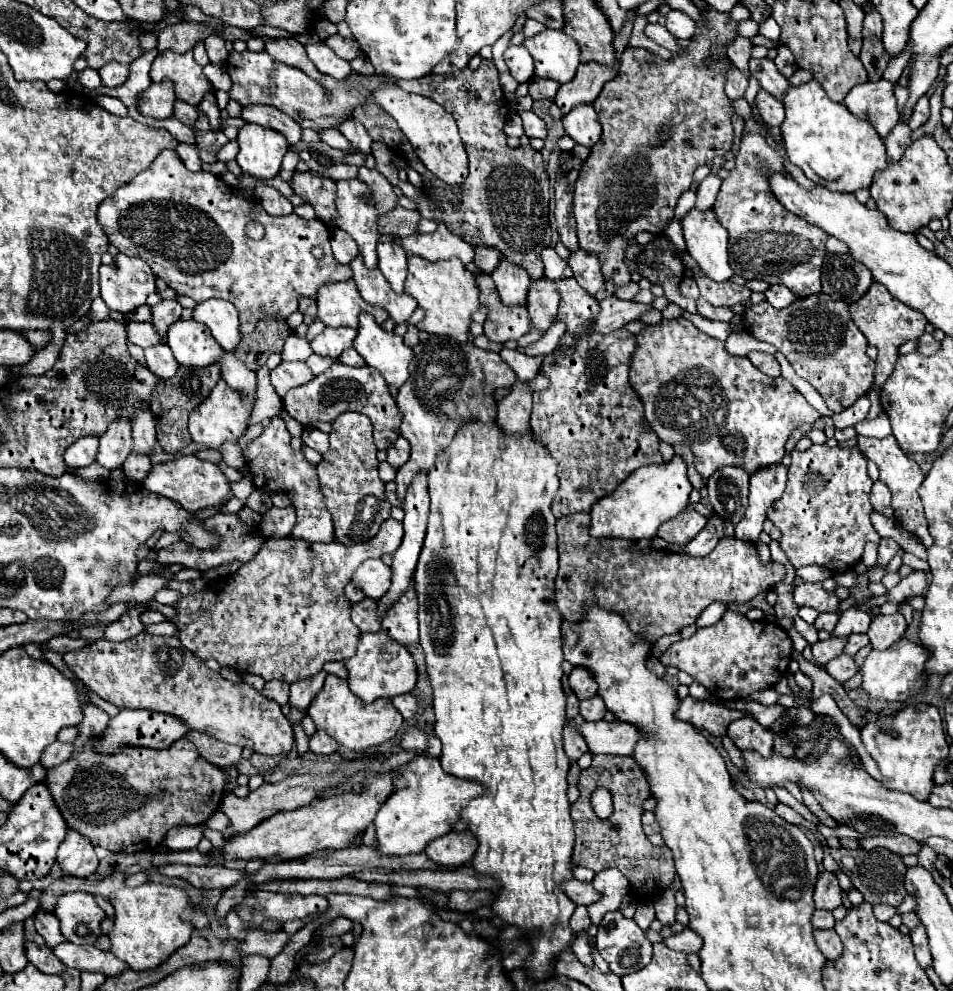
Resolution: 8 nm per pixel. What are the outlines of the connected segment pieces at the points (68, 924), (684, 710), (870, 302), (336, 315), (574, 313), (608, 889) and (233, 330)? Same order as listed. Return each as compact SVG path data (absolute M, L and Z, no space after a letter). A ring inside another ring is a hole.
M87 891L61 895L53 913L61 923L61 935L75 945L93 945L101 935L99 923L105 917L105 911L95 903L95 897Z
M693 697L681 699L679 711L677 711L679 721L687 721L687 723L695 725L697 729L705 729L715 737L723 737L729 723L743 719L747 715L753 717L749 711L737 711L737 709L723 707L719 703L711 703L707 699L699 701Z
M873 283L871 289L859 301L855 301L849 307L849 311L851 311L851 317L853 317L855 325L861 329L861 333L869 341L869 345L877 347L878 356L877 361L875 361L875 385L881 387L887 381L887 377L893 373L895 361L897 361L897 349L905 341L917 341L925 333L927 319L923 317L923 313L919 313L919 311L903 305L889 291L885 291L883 285L877 285L877 283Z
M353 279L343 283L331 281L321 285L315 301L317 301L317 317L329 327L345 325L357 329L357 319L361 311L371 313L379 323L383 323L389 317L383 307L371 305L361 299Z
M561 279L557 285L561 293L559 321L563 321L569 331L583 329L585 323L589 323L589 319L599 313L599 303L573 279Z
M603 869L595 875L595 879L591 881L595 891L601 893L601 899L593 905L587 907L591 923L599 925L603 915L609 911L617 911L623 897L629 895L629 885L627 879L623 877L623 873L619 873L619 869Z
M207 299L193 309L193 319L207 325L211 335L225 351L233 351L239 345L239 317L235 305L223 299Z

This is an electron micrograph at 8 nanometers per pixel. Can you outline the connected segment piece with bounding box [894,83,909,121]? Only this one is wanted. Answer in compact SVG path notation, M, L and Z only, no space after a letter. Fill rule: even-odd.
M896 83L895 89L894 89L894 95L897 100L897 107L898 107L899 113L900 113L900 119L902 121L904 108L905 108L905 105L906 105L908 98L909 98L908 89L905 87L901 87L899 85L899 83Z

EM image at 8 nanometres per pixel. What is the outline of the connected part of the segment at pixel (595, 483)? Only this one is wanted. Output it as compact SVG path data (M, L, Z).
M625 329L609 335L585 331L577 339L575 351L571 355L547 355L541 365L541 373L551 379L551 387L533 393L531 431L533 437L537 437L559 463L557 475L561 487L551 505L557 519L575 511L589 513L595 501L613 493L635 469L643 465L663 463L663 457L659 453L659 437L643 427L643 405L629 385L629 361L633 351L635 335Z

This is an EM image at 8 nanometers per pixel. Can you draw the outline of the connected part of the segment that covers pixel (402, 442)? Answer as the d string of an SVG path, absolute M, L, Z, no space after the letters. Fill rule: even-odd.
M399 437L391 449L387 449L387 463L393 465L395 469L399 469L401 465L407 463L407 457L409 457L409 445L407 445L407 439L405 437Z

